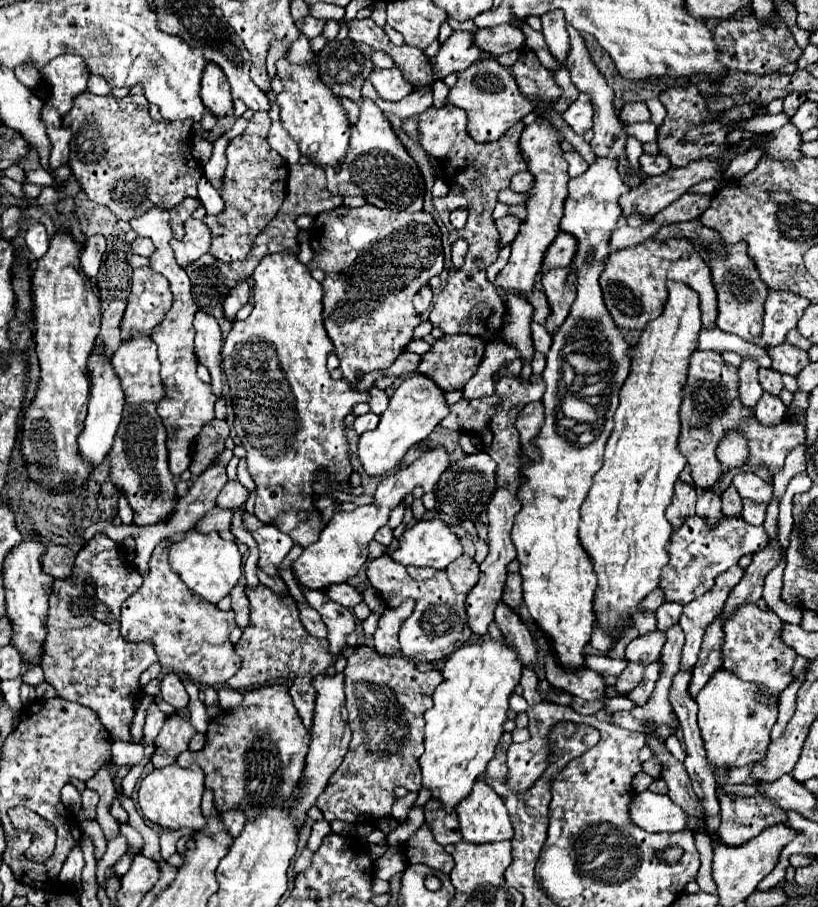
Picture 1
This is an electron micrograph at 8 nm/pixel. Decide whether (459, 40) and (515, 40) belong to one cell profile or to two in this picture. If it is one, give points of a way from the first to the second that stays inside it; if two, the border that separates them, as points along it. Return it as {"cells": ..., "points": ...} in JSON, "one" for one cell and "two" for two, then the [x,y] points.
{"cells":"two","points":[[474,33],[472,43],[476,45],[476,47],[479,47],[479,50],[482,50],[484,55]]}

